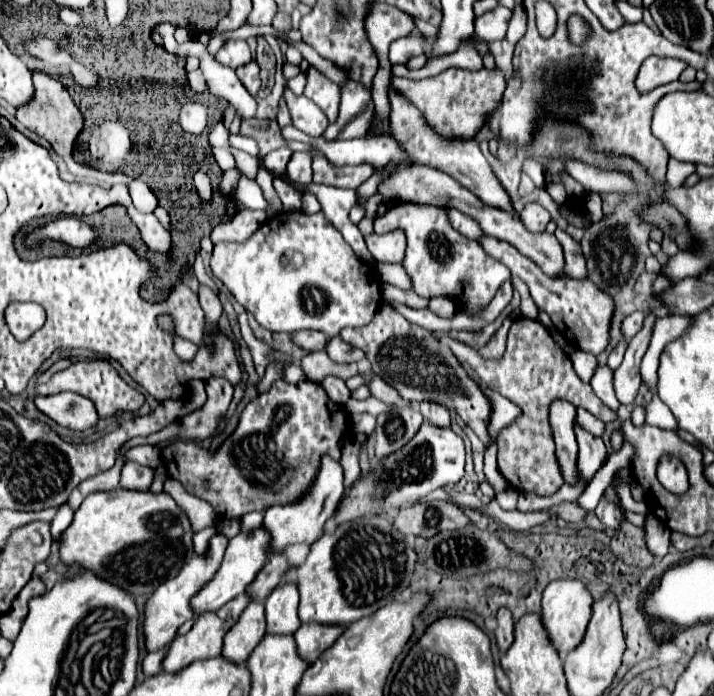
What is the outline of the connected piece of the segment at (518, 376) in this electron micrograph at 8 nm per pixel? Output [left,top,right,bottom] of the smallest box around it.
[440,317,618,495]

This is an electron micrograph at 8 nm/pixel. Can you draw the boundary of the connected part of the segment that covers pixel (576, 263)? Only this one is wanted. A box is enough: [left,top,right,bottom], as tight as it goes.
[554,229,586,279]

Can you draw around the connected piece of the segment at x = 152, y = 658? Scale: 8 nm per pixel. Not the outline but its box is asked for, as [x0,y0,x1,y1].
[142,651,166,675]

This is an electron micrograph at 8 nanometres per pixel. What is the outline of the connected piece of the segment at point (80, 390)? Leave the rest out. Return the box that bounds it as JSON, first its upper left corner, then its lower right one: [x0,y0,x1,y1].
[36,359,144,419]

